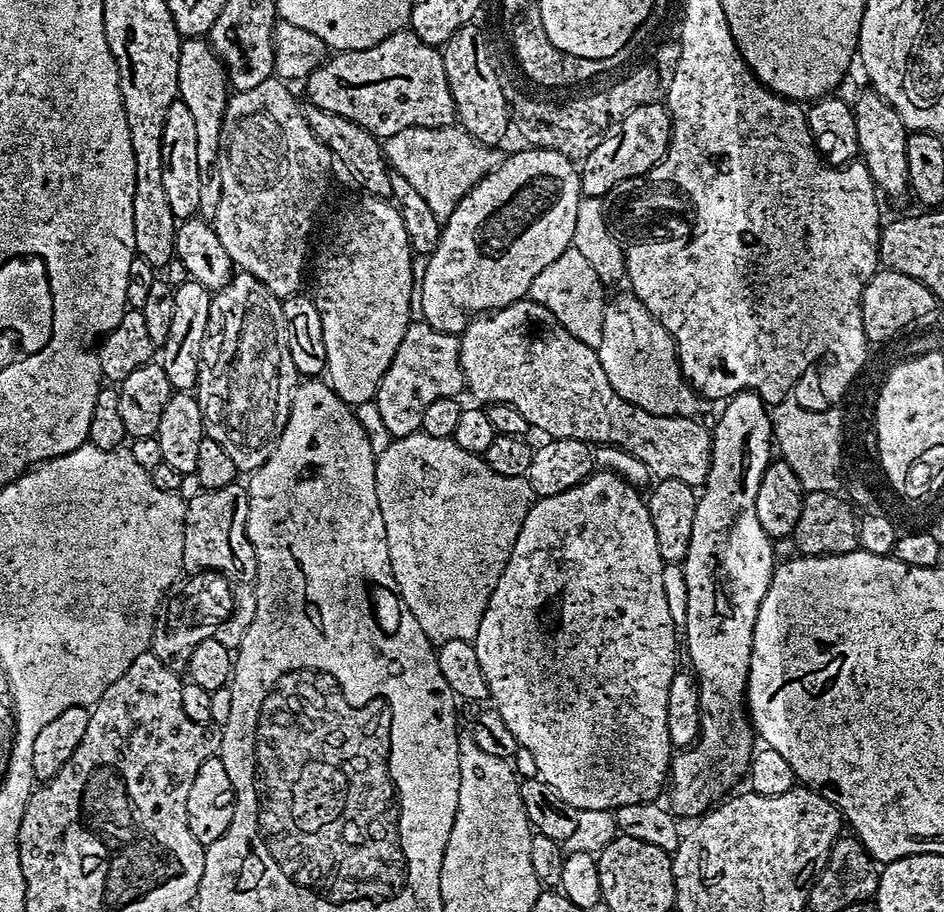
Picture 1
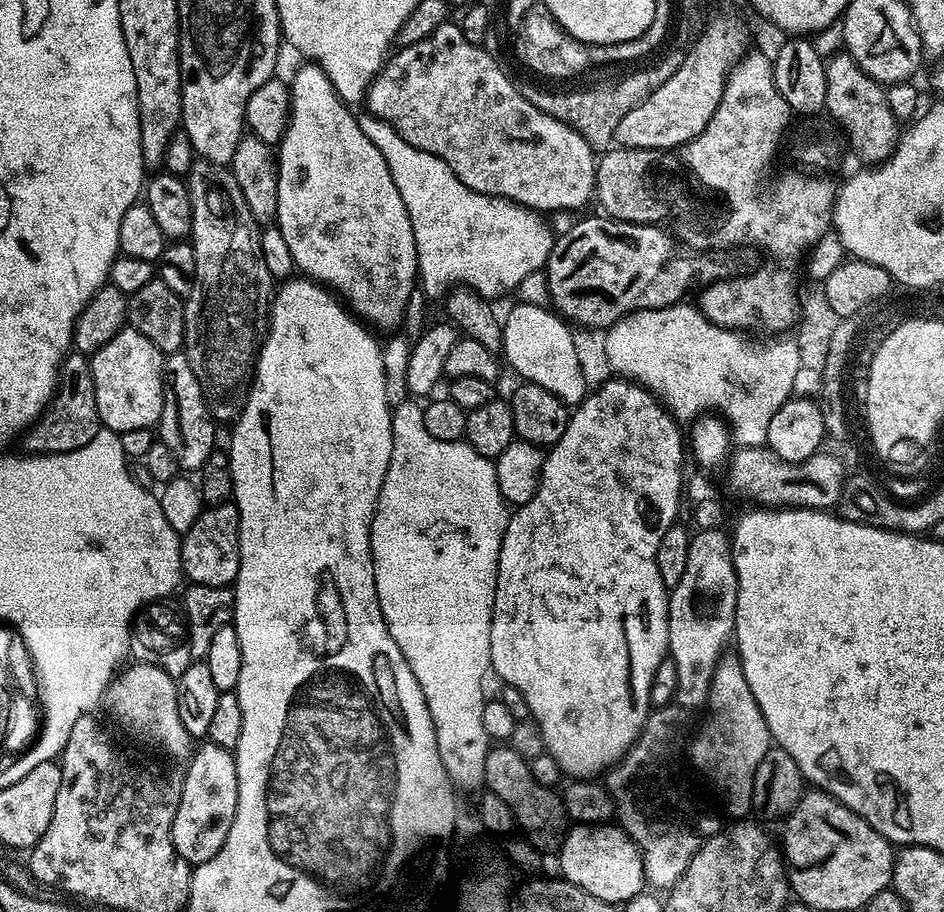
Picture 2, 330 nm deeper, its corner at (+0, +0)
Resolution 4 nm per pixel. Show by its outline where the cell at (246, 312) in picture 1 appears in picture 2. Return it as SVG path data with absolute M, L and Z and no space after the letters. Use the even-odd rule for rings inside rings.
M197 158L188 171L186 183L192 207L190 243L196 259L196 282L191 294L184 300L182 350L202 386L212 419L232 422L244 409L244 397L248 395L256 358L266 335L270 301L274 295L274 278L270 270L266 270L266 262L262 262L258 221L252 217L250 206L246 206L246 198L242 198L242 186L238 186L238 178L234 178L231 167Z

